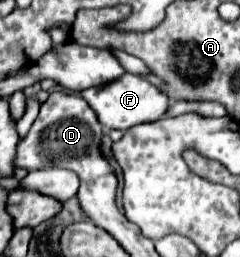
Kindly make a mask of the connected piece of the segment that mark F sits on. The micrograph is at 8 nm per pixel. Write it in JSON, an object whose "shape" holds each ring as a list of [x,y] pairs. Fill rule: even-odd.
{"shape":[[[128,72],[122,74],[120,78],[116,78],[114,82],[86,88],[80,92],[80,96],[90,104],[90,108],[96,112],[96,116],[104,128],[110,128],[110,130],[116,128],[122,132],[128,130],[130,126],[136,126],[142,122],[154,122],[154,120],[162,118],[166,112],[166,106],[168,106],[168,98],[160,88],[156,88],[142,76],[128,74]]]}

